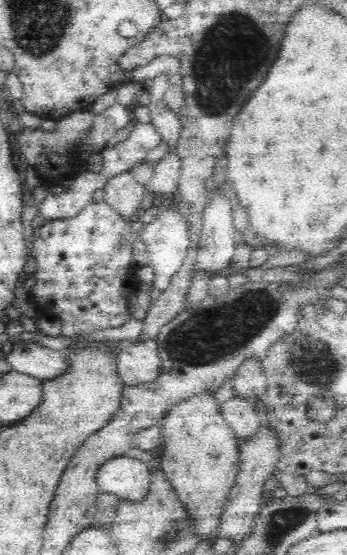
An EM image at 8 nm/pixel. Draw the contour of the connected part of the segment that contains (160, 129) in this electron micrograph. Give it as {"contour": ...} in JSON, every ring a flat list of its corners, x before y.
{"contour":[[160,74,153,82,148,83,150,103,147,105,151,116,150,124,160,137,160,143,166,146,165,154,175,154,178,135,178,117,175,111,166,104,163,99,167,89,167,80]]}

